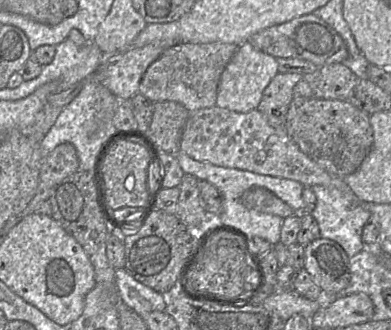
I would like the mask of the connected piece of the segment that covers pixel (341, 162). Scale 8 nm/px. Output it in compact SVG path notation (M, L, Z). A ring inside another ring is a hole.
M294 98L286 115L285 130L302 153L329 174L342 179L360 167L374 141L370 114L348 100Z

